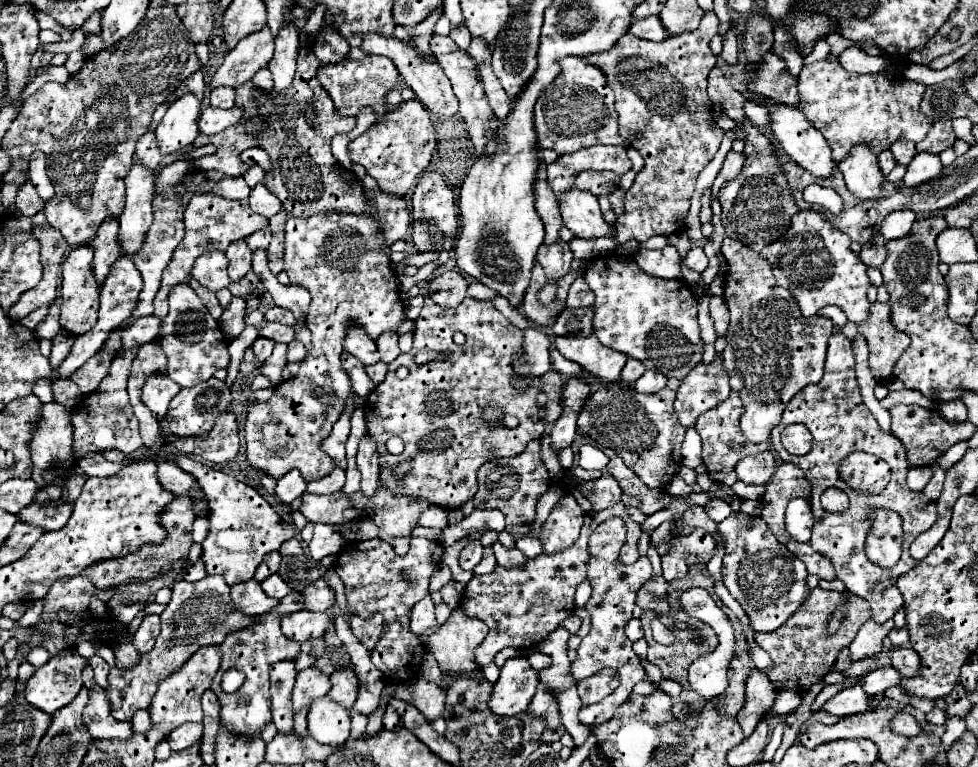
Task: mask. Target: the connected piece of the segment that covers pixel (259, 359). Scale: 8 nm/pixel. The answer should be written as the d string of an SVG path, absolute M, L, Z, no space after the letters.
M256 338L256 342L252 344L252 350L254 350L254 356L256 356L256 364L258 366L262 366L266 362L266 358L270 358L272 348L274 348L274 342L268 342L264 338Z

